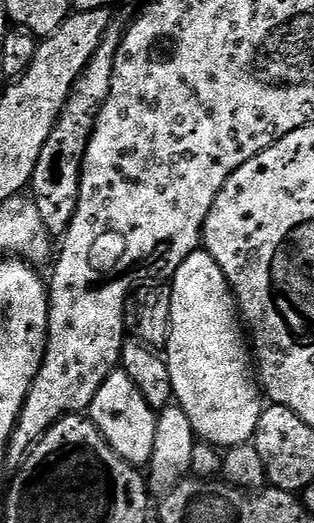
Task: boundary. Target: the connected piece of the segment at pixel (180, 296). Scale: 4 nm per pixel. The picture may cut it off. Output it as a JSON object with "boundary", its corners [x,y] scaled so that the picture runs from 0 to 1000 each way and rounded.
{"boundary":[[[627,478],[589,493],[545,533],[548,629],[529,660],[529,686],[557,771],[580,784],[592,784],[592,799],[605,799],[605,815],[618,815],[640,843],[659,843],[701,860],[793,847],[815,832],[822,799],[841,788],[847,772],[809,717],[809,681],[796,671],[796,658],[758,602],[752,568],[726,543],[720,524],[707,524],[694,501],[666,482]]]}

